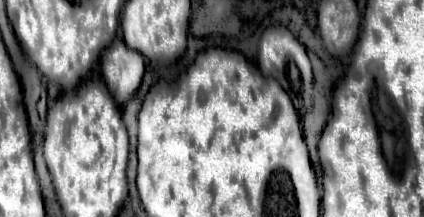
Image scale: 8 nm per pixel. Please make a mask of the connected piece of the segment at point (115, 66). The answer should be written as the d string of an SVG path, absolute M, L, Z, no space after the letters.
M116 36L112 44L102 52L102 78L106 88L120 106L138 90L144 76L144 58L140 52L126 46L126 42Z

